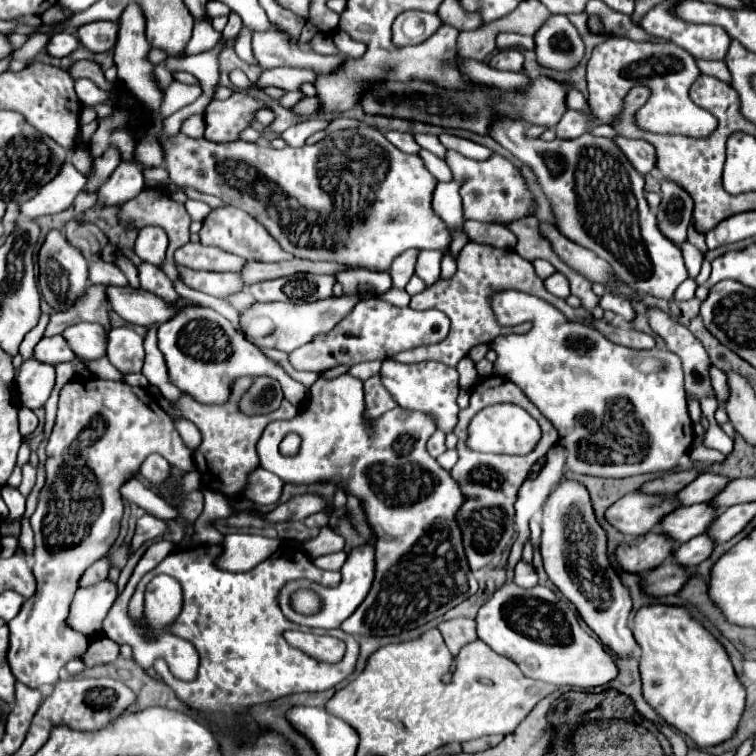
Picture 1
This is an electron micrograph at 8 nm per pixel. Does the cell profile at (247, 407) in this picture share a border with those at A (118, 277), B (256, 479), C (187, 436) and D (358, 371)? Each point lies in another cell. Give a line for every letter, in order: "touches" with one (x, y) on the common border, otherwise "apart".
A: apart
B: apart
C: apart
D: apart

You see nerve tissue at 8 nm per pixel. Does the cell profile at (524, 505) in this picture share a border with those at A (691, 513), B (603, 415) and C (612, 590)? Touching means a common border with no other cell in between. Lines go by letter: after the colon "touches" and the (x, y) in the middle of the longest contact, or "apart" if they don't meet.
A: apart
B: touches (565, 452)
C: touches (549, 494)

